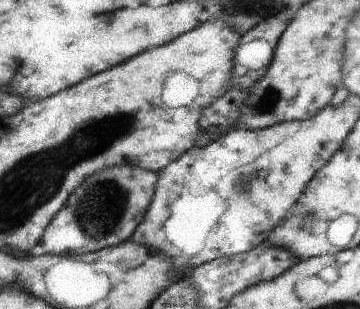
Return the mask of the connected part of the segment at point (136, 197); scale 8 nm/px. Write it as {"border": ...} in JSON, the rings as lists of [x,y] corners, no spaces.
{"border":[[[124,164],[114,166],[100,173],[95,173],[92,177],[86,178],[84,183],[78,187],[78,193],[70,198],[70,205],[62,210],[62,217],[54,225],[50,225],[50,233],[44,233],[40,245],[51,254],[87,254],[102,248],[115,246],[130,240],[133,233],[140,227],[148,213],[149,205],[154,205],[154,196],[157,193],[158,180],[161,179],[161,172],[153,172],[150,169],[142,169],[142,166],[134,164]]]}

